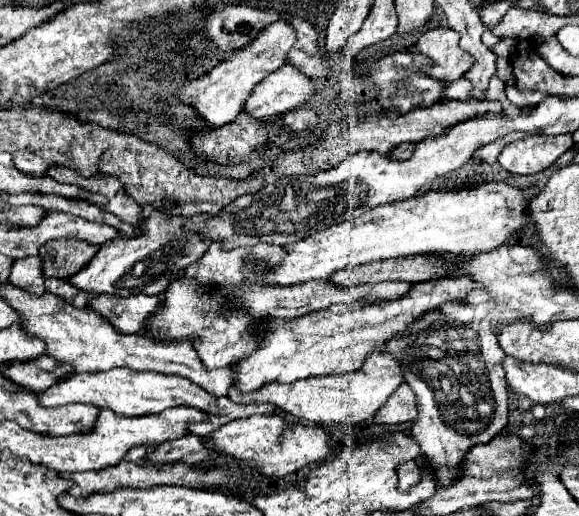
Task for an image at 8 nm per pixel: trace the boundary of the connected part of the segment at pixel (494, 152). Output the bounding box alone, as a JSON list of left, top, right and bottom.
[474,133,524,163]

